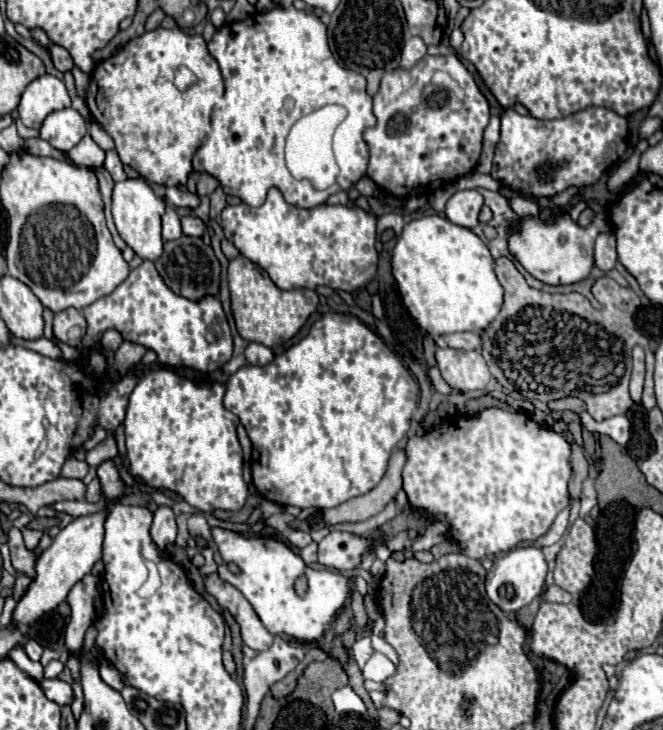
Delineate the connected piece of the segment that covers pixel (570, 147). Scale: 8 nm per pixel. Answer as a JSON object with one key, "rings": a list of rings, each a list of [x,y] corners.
{"rings":[[[586,107],[552,121],[506,109],[502,113],[502,133],[496,145],[492,177],[502,179],[510,189],[520,189],[534,197],[550,197],[572,185],[596,183],[618,163],[627,150],[629,138],[626,117],[604,107]]]}

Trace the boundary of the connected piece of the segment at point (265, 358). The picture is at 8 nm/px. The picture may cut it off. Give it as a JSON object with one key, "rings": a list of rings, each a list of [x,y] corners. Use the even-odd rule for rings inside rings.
{"rings":[[[248,343],[244,355],[250,365],[268,365],[274,359],[272,349],[266,345],[260,345],[260,343]]]}

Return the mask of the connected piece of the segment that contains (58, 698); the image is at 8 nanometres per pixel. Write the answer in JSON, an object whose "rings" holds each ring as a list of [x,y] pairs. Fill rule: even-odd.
{"rings":[[[44,679],[44,681],[40,681],[40,687],[44,689],[46,697],[56,701],[58,705],[72,705],[72,701],[74,701],[72,685],[62,679]]]}

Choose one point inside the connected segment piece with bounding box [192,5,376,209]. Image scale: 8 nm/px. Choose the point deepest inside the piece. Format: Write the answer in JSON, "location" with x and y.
{"location":[277,66]}

